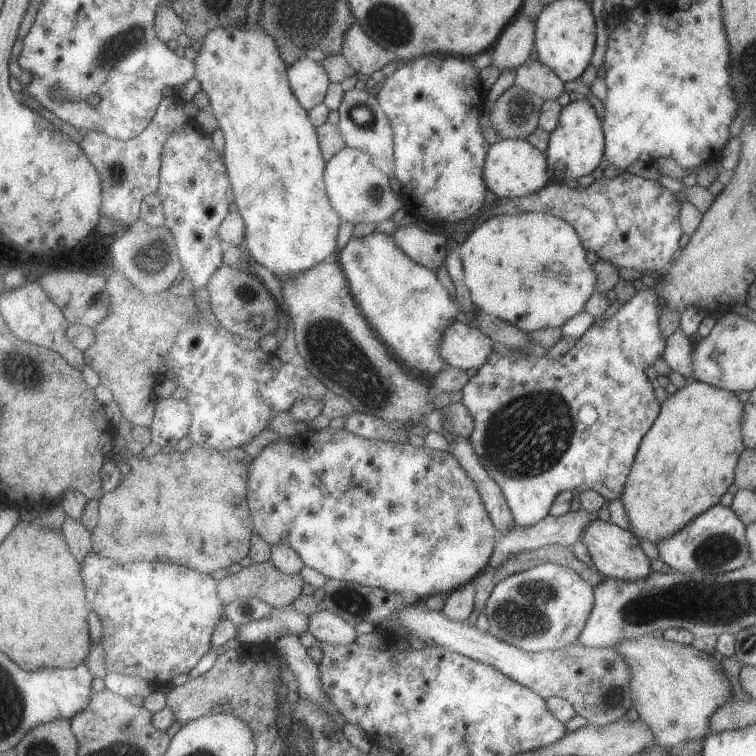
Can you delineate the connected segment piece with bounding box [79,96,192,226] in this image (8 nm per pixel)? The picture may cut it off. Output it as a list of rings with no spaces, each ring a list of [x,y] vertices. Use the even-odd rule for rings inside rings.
[[[165,97],[163,102],[159,105],[156,117],[153,122],[134,139],[123,140],[112,137],[103,131],[89,131],[79,142],[87,156],[91,156],[91,162],[95,164],[95,168],[99,168],[102,180],[102,194],[103,194],[103,214],[115,222],[121,222],[123,225],[130,226],[136,223],[141,216],[140,210],[143,199],[146,196],[158,192],[160,176],[162,175],[162,154],[166,140],[171,136],[177,127],[186,125],[191,122],[191,118],[187,116],[187,112],[183,110],[181,104],[175,104],[173,97]]]

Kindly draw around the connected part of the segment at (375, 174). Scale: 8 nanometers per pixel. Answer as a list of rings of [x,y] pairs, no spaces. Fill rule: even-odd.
[[[343,148],[326,167],[325,184],[327,194],[335,212],[341,216],[342,222],[349,224],[374,223],[375,225],[390,219],[397,210],[405,210],[403,196],[393,192],[389,174],[383,174],[375,164],[371,154],[357,148]]]

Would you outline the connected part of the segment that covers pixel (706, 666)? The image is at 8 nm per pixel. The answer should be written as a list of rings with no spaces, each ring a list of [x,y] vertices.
[[[653,634],[625,640],[614,650],[629,666],[632,708],[651,730],[656,745],[670,748],[679,742],[707,738],[707,720],[732,698],[731,684],[713,655],[699,651],[693,645],[669,642]]]

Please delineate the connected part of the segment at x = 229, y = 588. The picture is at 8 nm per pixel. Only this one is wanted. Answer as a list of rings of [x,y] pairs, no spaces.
[[[271,561],[263,564],[253,563],[247,568],[242,568],[236,574],[227,574],[221,582],[218,582],[220,597],[225,606],[239,598],[256,597],[267,602],[269,606],[276,608],[293,604],[301,595],[303,584],[305,584],[305,580],[303,580],[300,572],[298,574],[285,574],[277,566],[274,566]]]

